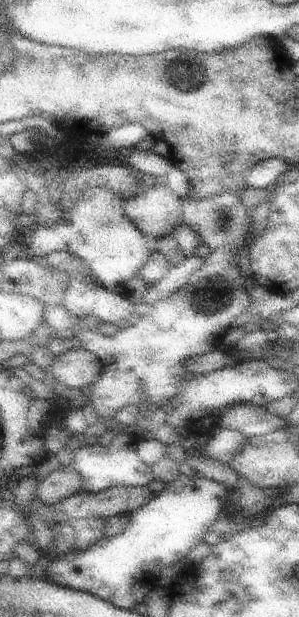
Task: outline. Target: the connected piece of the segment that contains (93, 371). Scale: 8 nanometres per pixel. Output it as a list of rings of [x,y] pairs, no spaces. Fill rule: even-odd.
[[[72,349],[55,358],[50,378],[68,388],[88,390],[100,380],[102,367],[101,360],[89,349]]]

